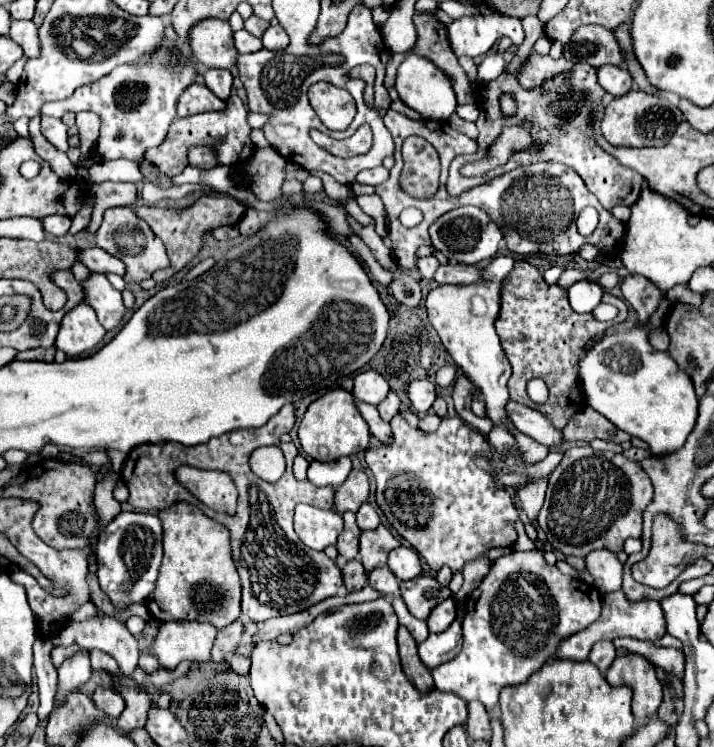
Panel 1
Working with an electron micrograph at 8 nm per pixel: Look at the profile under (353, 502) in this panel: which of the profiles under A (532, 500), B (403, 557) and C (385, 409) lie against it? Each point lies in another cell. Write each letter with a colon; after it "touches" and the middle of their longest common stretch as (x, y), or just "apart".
A: apart
B: apart
C: apart

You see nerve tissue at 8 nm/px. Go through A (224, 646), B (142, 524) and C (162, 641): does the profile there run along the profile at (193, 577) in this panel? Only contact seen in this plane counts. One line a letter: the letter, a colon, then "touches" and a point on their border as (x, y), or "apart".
A: touches (229, 624)
B: touches (161, 558)
C: touches (191, 620)

